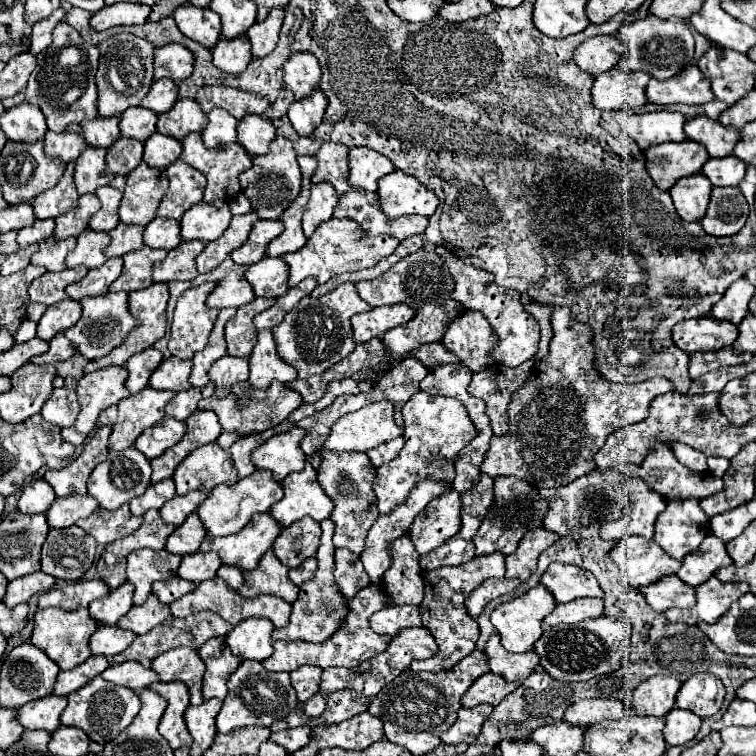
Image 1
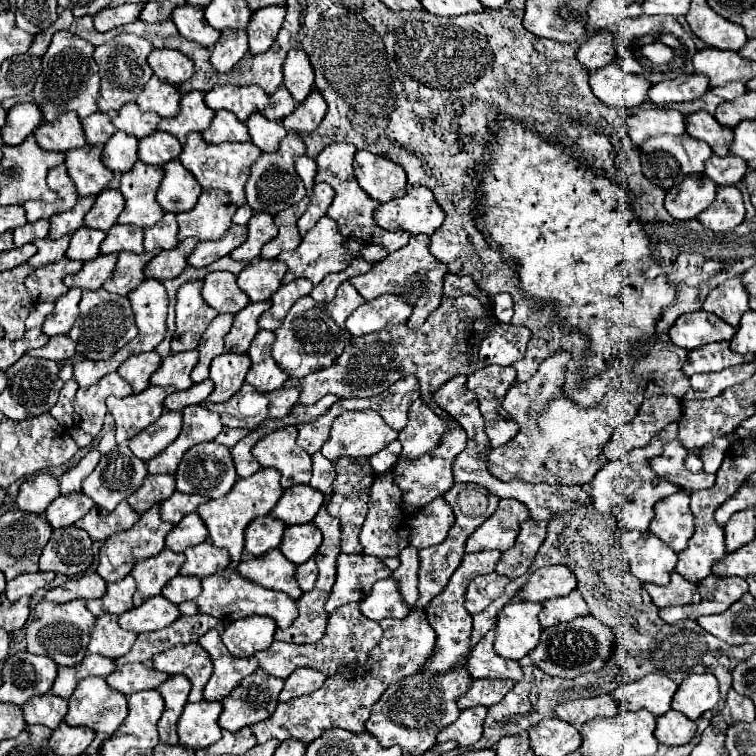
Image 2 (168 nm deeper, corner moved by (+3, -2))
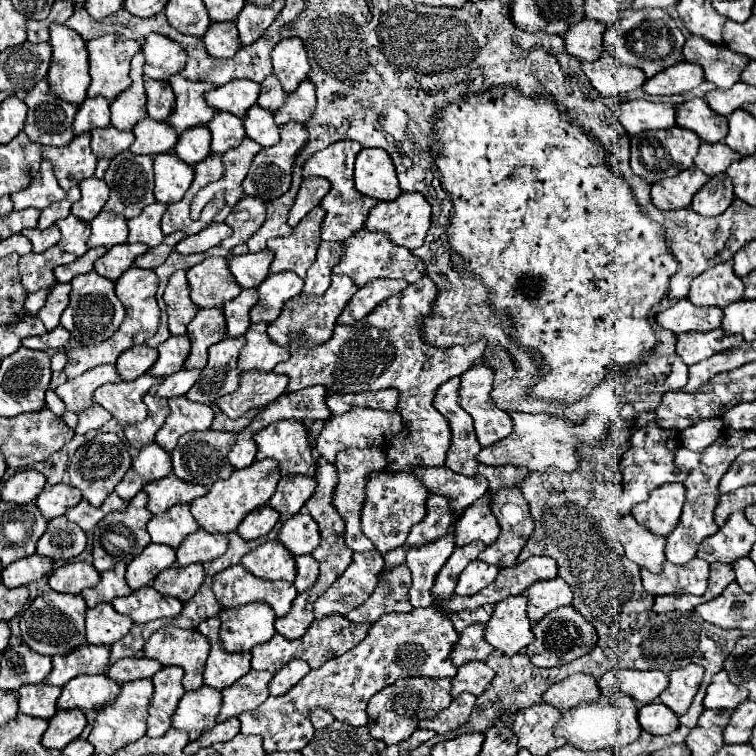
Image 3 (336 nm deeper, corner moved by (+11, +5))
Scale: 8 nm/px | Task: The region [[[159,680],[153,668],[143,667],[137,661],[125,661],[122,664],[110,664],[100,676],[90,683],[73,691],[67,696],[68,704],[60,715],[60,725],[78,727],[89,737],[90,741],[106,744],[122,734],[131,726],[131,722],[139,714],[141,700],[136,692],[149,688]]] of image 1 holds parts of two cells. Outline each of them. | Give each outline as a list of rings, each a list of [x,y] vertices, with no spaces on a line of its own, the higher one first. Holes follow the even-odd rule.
[[[125,661],[122,664],[111,663],[110,667],[107,667],[100,676],[105,681],[120,687],[128,687],[136,692],[149,688],[153,683],[160,681],[153,668],[143,667],[137,661]]]
[[[101,676],[93,678],[90,683],[70,693],[67,699],[67,707],[60,715],[60,725],[78,727],[85,731],[90,741],[101,744],[118,738],[123,730],[131,726],[131,722],[141,709],[141,700],[136,695],[136,691],[114,685]]]

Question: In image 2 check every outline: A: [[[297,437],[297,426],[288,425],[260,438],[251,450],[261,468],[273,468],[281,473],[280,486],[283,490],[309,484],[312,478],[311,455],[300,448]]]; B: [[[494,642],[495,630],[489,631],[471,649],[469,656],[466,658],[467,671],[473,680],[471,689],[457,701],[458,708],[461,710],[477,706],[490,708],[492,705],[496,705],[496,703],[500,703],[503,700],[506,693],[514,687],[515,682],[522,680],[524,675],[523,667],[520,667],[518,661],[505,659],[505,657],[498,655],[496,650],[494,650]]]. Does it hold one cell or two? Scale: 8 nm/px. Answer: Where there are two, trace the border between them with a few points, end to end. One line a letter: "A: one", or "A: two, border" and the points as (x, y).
A: one
B: two, border (473, 679), (484, 677), (510, 679), (514, 682)

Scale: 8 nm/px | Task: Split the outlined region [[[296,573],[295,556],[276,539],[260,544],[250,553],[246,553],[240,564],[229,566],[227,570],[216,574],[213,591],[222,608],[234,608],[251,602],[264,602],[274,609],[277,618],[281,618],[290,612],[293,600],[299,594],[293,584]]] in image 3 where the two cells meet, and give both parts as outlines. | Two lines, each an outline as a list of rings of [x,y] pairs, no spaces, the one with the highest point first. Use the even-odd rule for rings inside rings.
[[[277,539],[260,544],[250,553],[246,553],[241,563],[251,574],[264,580],[284,580],[294,583],[296,579],[295,556]]]
[[[242,563],[229,566],[227,570],[216,574],[213,581],[213,591],[216,595],[216,600],[218,600],[222,608],[234,608],[235,606],[249,604],[251,602],[264,602],[274,609],[277,618],[286,616],[290,612],[293,600],[299,594],[293,582],[264,580],[251,574],[250,570],[243,566]]]

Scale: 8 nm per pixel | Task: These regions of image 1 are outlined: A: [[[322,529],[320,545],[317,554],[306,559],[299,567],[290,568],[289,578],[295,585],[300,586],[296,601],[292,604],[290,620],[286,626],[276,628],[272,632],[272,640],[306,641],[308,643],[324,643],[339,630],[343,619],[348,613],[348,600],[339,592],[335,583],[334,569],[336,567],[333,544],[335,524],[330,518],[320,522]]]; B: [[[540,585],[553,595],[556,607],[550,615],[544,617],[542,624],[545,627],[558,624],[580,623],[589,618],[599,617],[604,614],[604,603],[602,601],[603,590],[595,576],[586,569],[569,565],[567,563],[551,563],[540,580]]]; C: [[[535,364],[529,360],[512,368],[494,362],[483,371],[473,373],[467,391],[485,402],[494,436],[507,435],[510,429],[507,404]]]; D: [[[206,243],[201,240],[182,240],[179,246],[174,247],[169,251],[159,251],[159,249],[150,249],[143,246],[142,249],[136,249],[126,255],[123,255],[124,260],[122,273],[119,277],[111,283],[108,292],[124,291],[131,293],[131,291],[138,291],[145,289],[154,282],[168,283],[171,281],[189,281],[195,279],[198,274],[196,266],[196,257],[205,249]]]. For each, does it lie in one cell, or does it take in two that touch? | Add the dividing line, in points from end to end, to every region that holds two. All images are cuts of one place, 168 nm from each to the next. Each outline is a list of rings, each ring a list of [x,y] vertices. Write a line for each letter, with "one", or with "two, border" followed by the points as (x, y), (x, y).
A: two, border (314, 555), (317, 565), (314, 575), (300, 586)
B: two, border (601, 598), (597, 596), (580, 596), (556, 604)
C: one
D: two, border (168, 254), (163, 260), (157, 261), (152, 266), (151, 278), (154, 281)

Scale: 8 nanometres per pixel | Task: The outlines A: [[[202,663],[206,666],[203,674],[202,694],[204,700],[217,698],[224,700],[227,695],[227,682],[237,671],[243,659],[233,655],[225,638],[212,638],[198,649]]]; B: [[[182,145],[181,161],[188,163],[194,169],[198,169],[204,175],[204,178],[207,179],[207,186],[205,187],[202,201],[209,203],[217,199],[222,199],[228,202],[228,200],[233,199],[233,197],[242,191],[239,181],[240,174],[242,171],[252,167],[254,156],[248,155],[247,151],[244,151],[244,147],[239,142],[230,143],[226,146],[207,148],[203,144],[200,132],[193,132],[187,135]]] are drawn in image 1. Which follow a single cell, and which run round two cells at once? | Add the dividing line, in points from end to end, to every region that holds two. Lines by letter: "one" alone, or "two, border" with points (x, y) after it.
A: one
B: one

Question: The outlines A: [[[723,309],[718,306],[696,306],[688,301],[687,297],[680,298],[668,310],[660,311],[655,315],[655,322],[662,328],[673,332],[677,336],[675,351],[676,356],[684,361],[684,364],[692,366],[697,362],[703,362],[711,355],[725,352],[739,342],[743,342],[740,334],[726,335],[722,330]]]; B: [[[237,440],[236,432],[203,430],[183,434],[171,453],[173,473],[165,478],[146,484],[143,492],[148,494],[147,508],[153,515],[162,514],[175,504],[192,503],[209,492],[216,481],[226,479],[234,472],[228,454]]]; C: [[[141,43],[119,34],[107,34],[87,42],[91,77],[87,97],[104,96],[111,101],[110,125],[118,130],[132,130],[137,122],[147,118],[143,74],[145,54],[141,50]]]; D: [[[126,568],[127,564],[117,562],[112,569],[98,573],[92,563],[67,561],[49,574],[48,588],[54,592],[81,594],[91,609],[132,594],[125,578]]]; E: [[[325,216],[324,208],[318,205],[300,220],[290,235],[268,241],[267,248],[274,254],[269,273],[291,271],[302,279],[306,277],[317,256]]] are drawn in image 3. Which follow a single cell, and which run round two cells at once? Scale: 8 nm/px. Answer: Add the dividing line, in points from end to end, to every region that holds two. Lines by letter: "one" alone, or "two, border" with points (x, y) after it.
A: two, border (720, 327), (705, 331), (683, 331), (676, 335)
B: two, border (172, 473), (181, 479), (200, 483), (209, 488)
C: two, border (140, 50), (130, 61), (128, 75), (131, 82), (129, 86), (110, 100)
D: two, border (100, 573), (96, 583), (86, 587), (81, 593)
E: one

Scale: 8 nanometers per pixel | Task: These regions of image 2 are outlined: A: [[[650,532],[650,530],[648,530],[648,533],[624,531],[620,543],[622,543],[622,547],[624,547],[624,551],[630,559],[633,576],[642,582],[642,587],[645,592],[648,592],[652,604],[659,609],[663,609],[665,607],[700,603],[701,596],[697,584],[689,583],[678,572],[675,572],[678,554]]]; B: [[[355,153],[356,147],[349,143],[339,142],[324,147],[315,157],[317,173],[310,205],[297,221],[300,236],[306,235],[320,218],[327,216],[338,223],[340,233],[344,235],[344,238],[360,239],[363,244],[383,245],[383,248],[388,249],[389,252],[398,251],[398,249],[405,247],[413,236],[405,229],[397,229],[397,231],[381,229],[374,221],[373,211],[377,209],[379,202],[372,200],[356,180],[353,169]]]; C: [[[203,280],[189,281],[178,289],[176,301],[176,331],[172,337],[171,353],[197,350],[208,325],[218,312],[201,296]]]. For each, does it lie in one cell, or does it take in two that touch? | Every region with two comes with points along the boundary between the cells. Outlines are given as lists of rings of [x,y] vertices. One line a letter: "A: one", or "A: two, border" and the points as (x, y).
A: two, border (674, 572), (670, 575), (670, 580), (665, 585), (642, 583)
B: two, border (315, 182), (324, 181), (334, 191), (334, 196), (326, 212), (327, 215)
C: one

